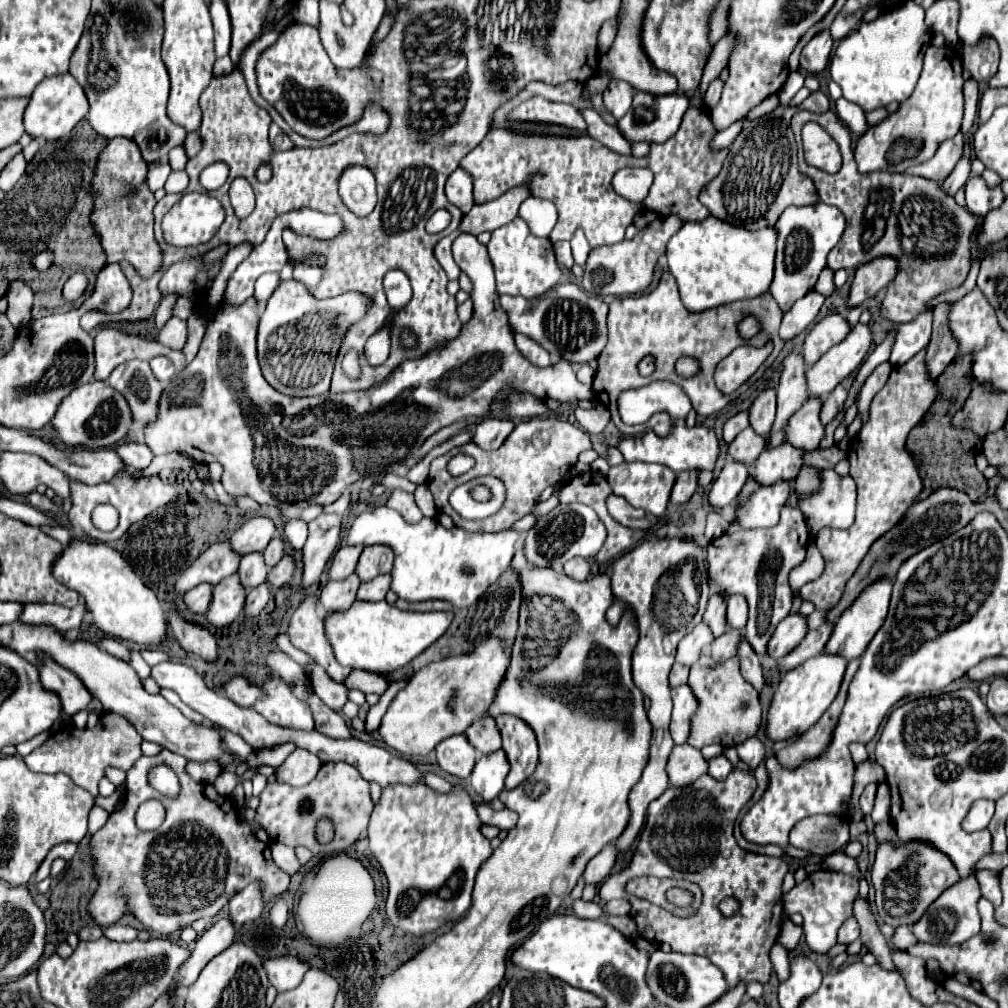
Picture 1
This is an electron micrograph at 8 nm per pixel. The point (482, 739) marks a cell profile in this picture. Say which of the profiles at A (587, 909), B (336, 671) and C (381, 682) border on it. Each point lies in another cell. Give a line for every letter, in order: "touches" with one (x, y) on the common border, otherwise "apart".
A: apart
B: apart
C: apart

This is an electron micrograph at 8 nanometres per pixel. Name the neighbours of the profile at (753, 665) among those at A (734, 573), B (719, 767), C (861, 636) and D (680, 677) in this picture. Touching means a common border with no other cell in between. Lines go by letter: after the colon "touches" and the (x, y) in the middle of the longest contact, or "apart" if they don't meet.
A: touches (751, 647)
B: apart
C: apart
D: apart

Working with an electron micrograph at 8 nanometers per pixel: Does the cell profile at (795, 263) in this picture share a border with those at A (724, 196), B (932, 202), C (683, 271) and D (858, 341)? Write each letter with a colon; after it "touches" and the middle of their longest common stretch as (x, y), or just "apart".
A: touches (796, 206)
B: touches (843, 230)
C: touches (774, 258)
D: apart

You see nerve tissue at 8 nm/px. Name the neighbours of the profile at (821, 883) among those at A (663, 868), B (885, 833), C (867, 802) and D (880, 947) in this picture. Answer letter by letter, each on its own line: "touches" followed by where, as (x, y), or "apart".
A: touches (782, 901)
B: apart
C: apart
D: touches (852, 903)

